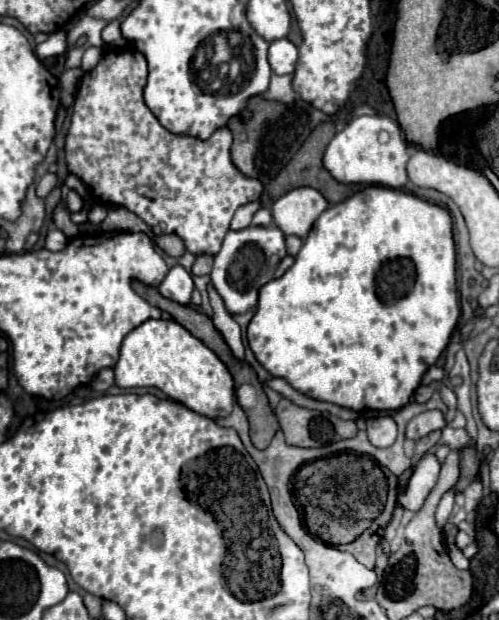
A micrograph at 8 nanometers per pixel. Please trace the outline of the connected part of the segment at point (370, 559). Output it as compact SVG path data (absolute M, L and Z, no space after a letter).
M384 470L384 474L388 478L388 490L390 490L390 500L386 502L386 508L382 510L382 514L376 520L372 520L370 528L364 530L354 542L338 546L340 550L350 552L358 562L362 562L370 570L374 568L376 546L382 540L382 534L384 534L384 530L386 530L386 526L388 526L388 522L392 518L392 512L394 512L394 506L396 506L396 494L398 494L398 478L388 470Z

